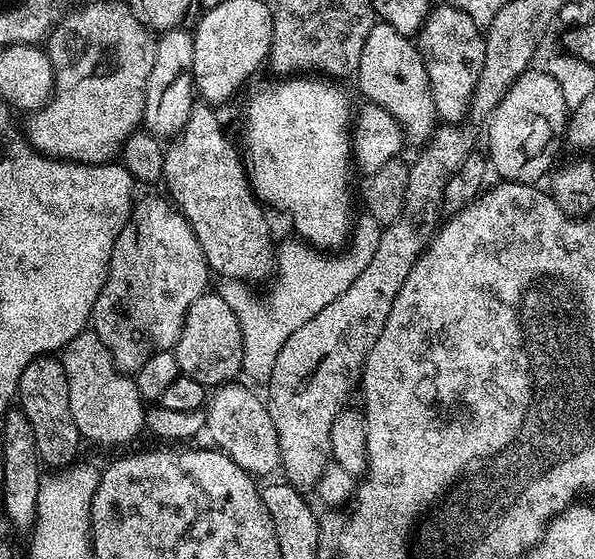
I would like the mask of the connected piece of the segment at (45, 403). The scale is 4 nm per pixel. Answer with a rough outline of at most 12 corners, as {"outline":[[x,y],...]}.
{"outline":[[58,356],[21,371],[17,405],[40,462],[76,464],[81,438]]}

